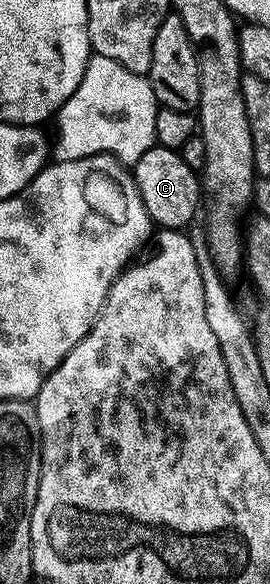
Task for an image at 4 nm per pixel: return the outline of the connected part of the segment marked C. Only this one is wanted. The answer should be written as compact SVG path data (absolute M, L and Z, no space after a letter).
M160 146L151 147L147 150L147 154L143 154L143 158L139 158L137 164L132 165L131 171L139 194L143 198L143 206L158 229L176 228L178 230L185 230L198 219L197 207L200 204L202 207L203 204L203 184L195 169L187 166L187 162L183 162L178 149L162 148Z

